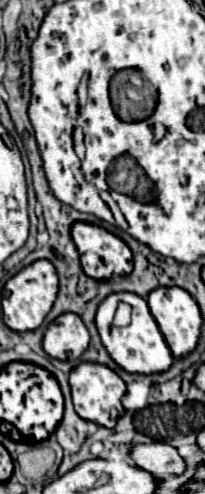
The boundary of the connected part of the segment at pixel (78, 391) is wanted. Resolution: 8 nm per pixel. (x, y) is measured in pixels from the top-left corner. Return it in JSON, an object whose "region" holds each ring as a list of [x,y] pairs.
{"region":[[[81,362],[75,370],[71,370],[69,374],[69,384],[71,384],[71,392],[73,392],[73,404],[75,404],[75,412],[89,422],[95,422],[99,426],[105,428],[115,428],[117,420],[123,416],[123,404],[121,398],[127,392],[125,382],[107,366],[101,364],[93,364],[93,362]]]}

